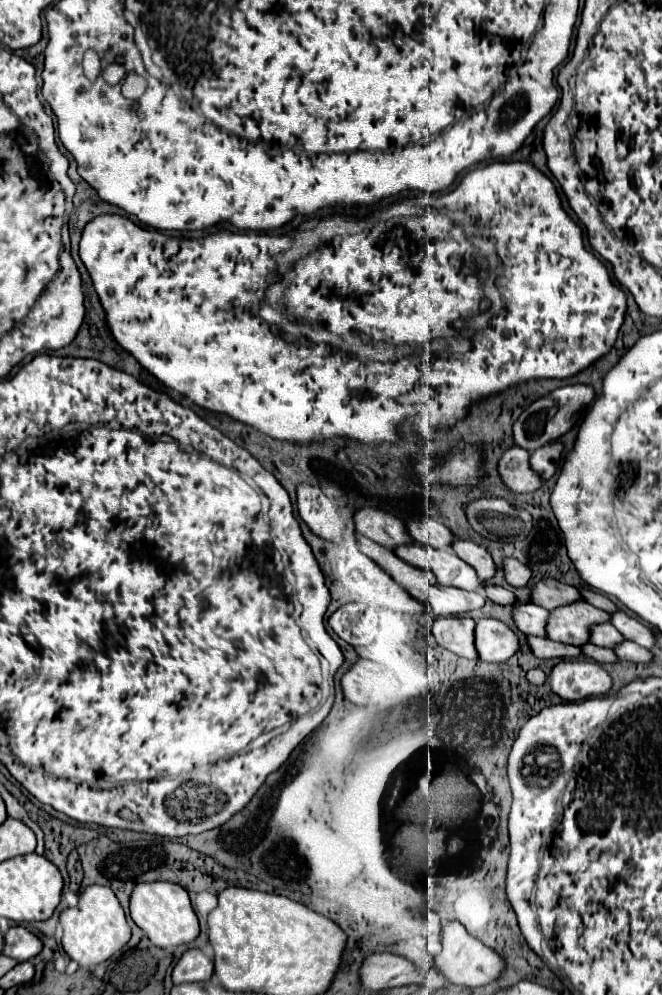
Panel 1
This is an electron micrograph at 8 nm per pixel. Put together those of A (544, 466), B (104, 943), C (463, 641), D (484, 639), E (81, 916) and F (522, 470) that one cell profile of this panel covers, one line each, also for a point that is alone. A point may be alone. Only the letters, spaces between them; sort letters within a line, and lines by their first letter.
A
B E
C
D
F

